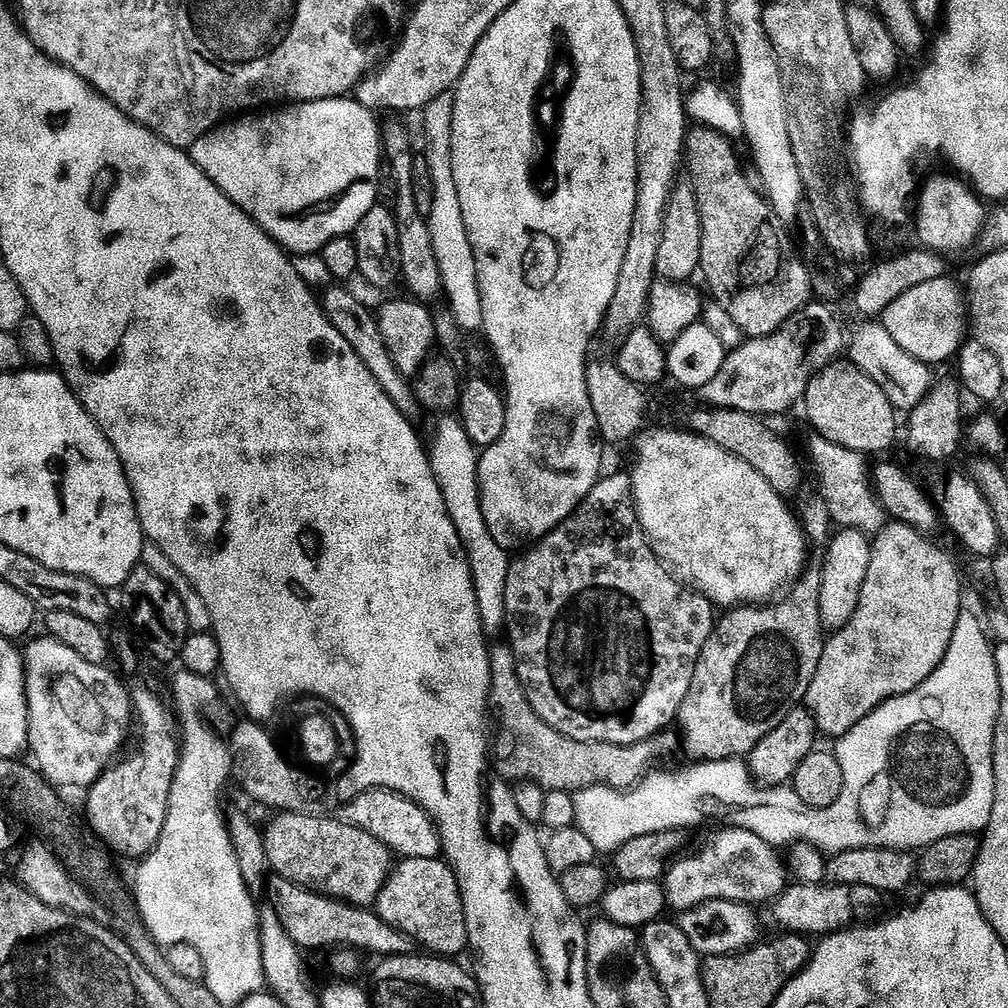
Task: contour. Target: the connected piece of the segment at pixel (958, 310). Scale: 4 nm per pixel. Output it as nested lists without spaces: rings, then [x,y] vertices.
[[[947,275],[907,289],[885,308],[878,321],[908,354],[931,366],[937,366],[951,357],[953,359],[970,332],[965,291],[961,283],[959,286]]]

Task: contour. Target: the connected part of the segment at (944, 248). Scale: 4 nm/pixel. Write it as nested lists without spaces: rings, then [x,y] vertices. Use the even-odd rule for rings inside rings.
[[[952,176],[930,177],[920,192],[920,205],[914,208],[916,232],[924,243],[921,245],[941,254],[964,252],[974,247],[986,227],[985,201],[963,179]]]

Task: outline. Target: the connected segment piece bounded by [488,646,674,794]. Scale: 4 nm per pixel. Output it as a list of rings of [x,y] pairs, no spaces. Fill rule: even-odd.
[[[510,646],[493,647],[489,651],[491,658],[491,690],[488,691],[489,707],[498,708],[498,730],[492,740],[492,754],[500,760],[495,761],[494,770],[497,777],[507,783],[517,784],[523,780],[535,782],[547,793],[559,792],[573,794],[597,784],[607,784],[619,789],[627,789],[640,780],[650,769],[653,769],[658,758],[670,753],[674,744],[668,732],[656,733],[655,736],[641,743],[614,744],[597,740],[570,739],[563,732],[549,726],[545,720],[533,710],[532,701],[520,677],[519,661]]]

